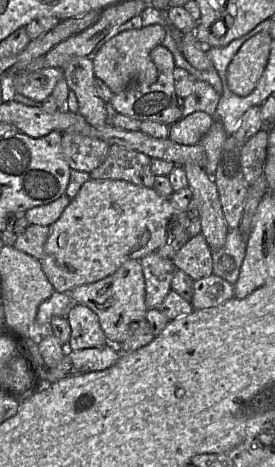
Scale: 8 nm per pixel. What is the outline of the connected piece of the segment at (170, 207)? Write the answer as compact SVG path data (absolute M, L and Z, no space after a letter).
M89 178L59 219L50 226L40 264L54 291L69 293L78 286L91 284L112 275L128 260L141 260L156 252L169 240L185 233L190 222L185 211L181 211L172 204L170 198L159 195L153 188L124 180Z

